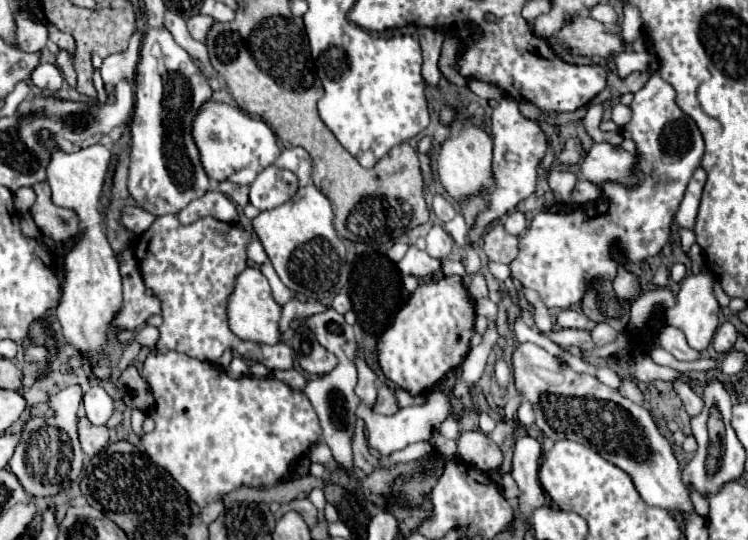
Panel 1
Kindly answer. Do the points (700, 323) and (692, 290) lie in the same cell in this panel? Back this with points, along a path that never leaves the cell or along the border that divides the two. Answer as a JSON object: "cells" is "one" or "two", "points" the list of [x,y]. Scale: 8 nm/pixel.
{"cells":"one","points":[[689,318]]}

